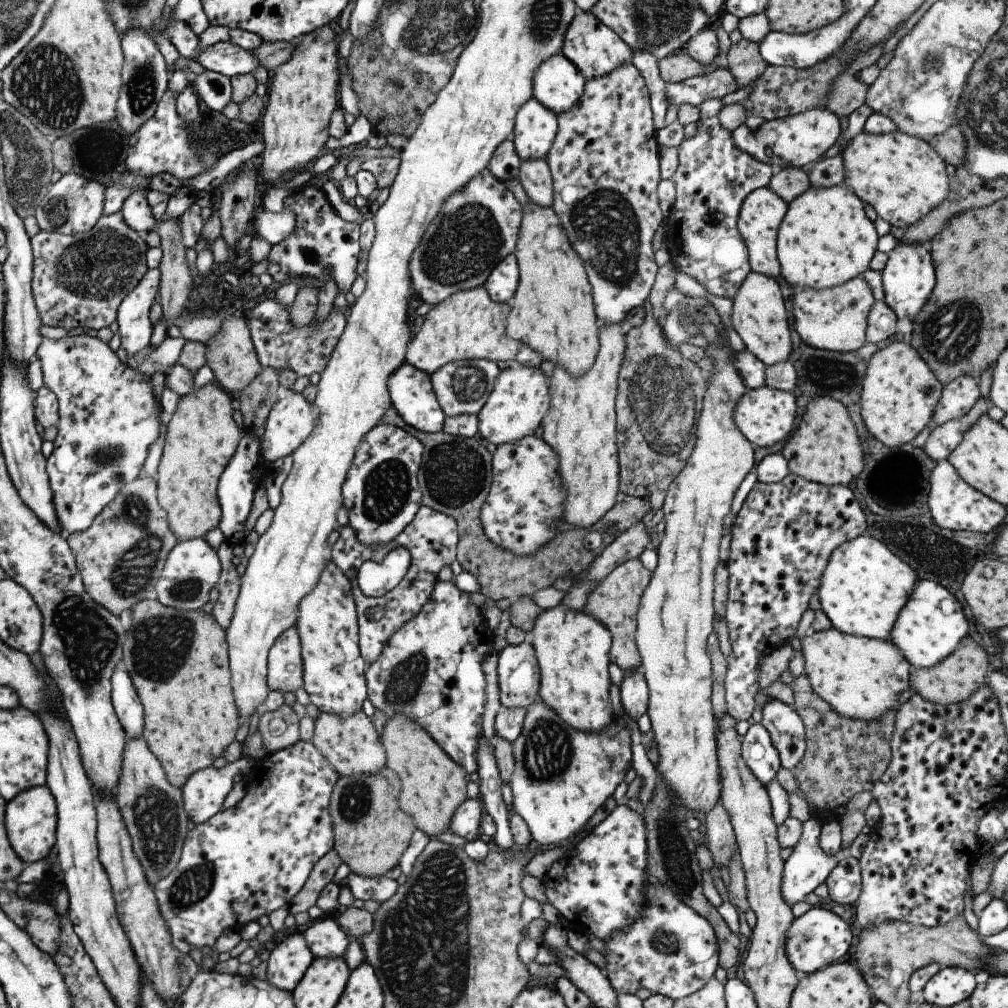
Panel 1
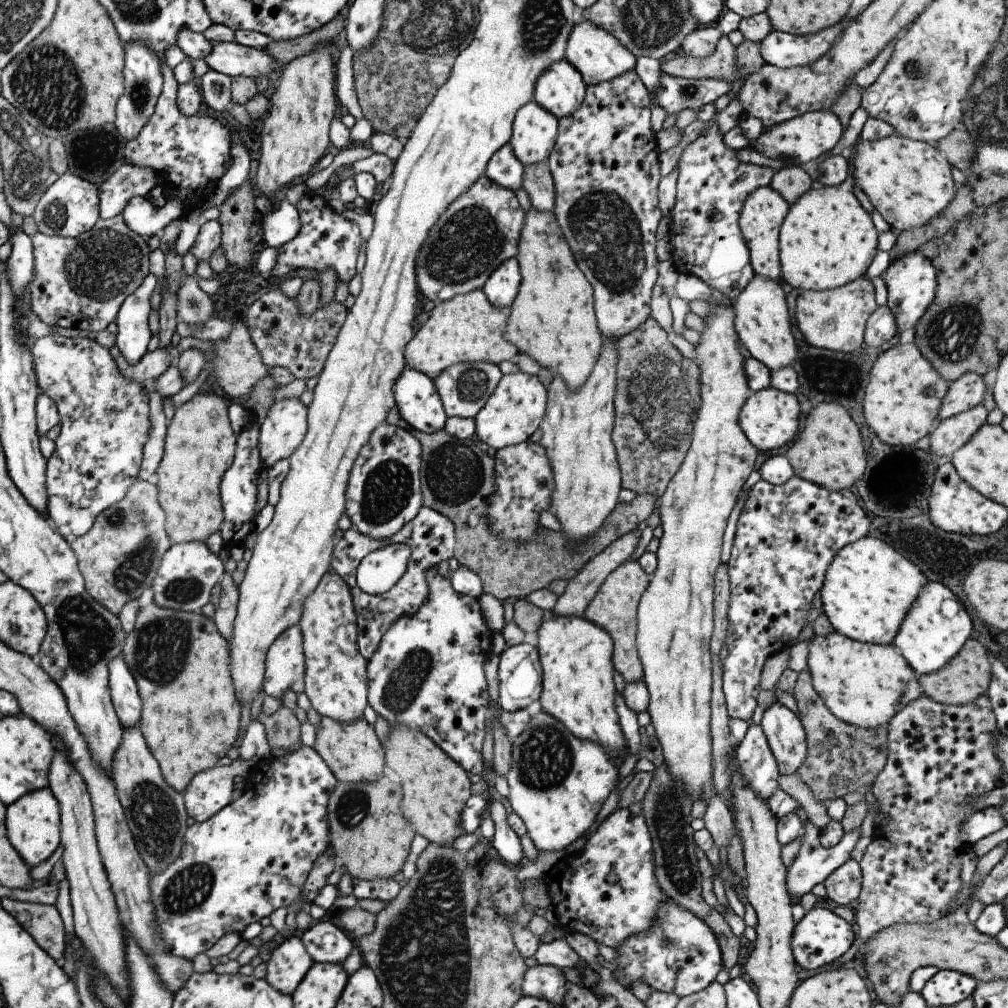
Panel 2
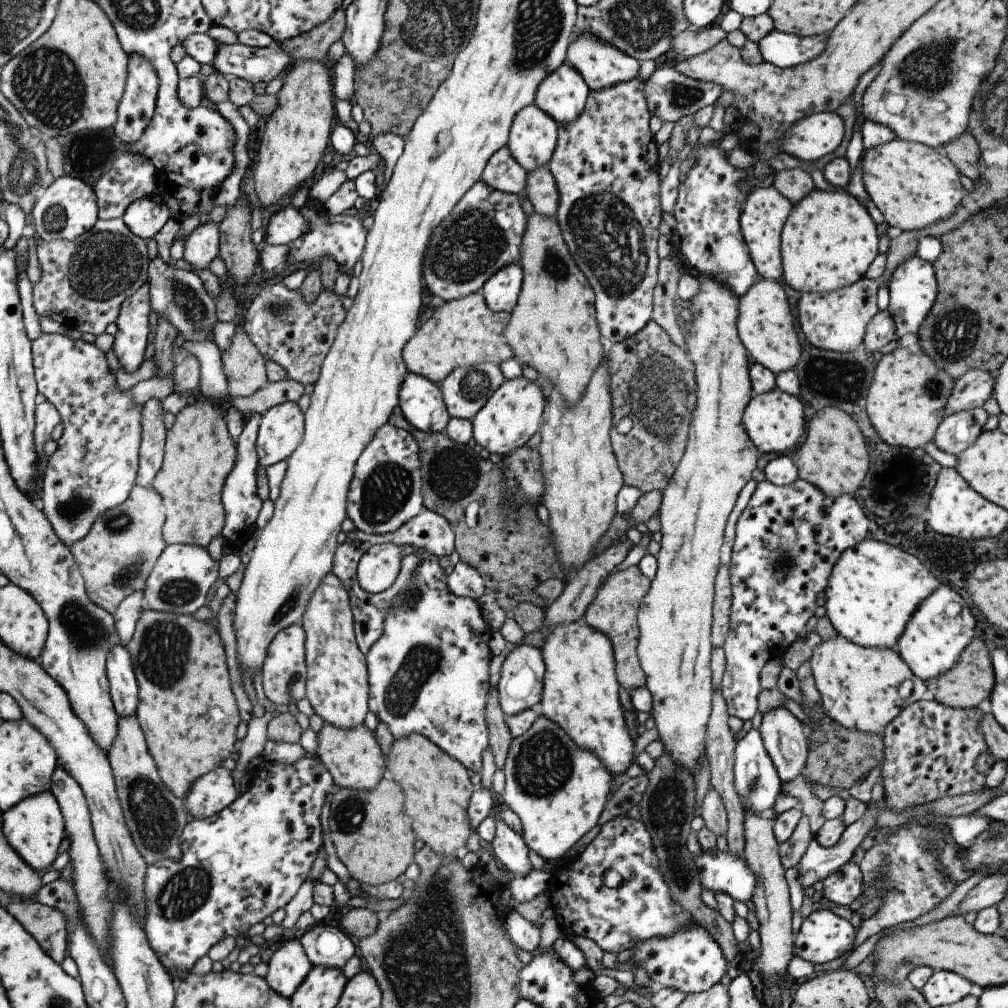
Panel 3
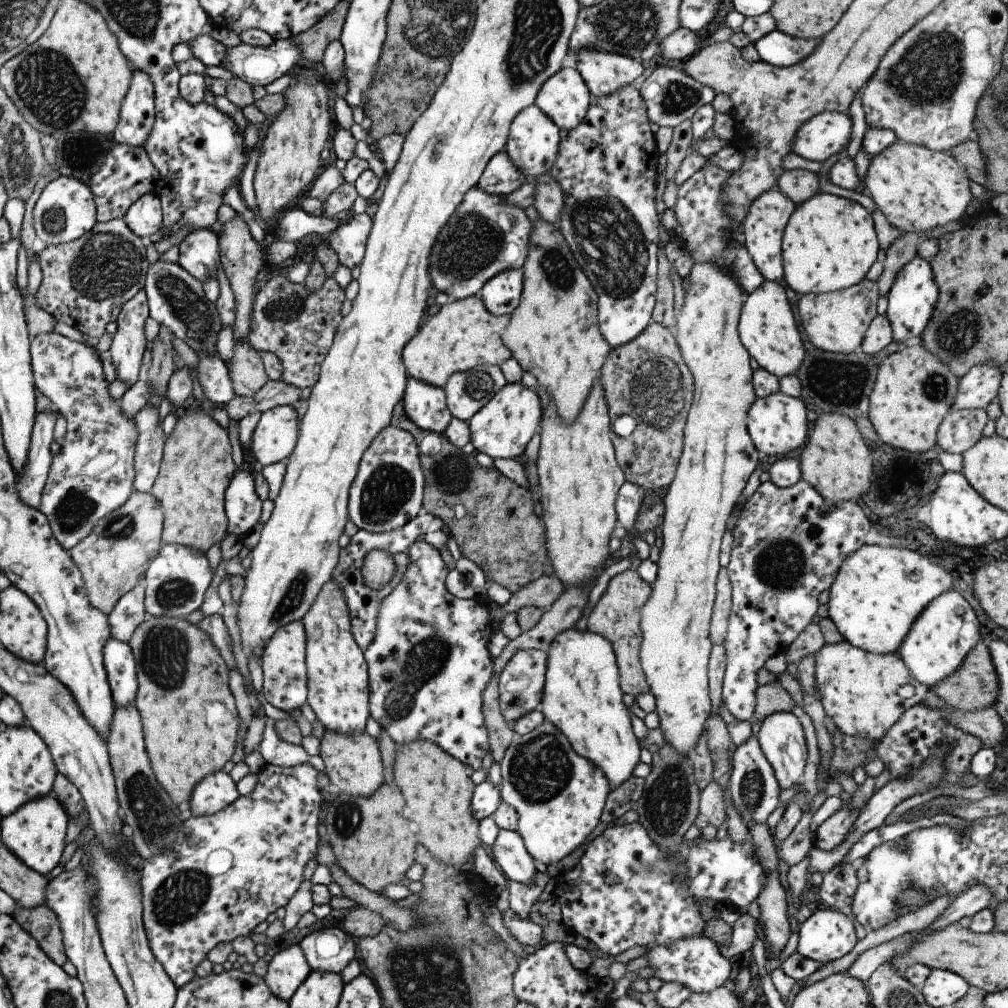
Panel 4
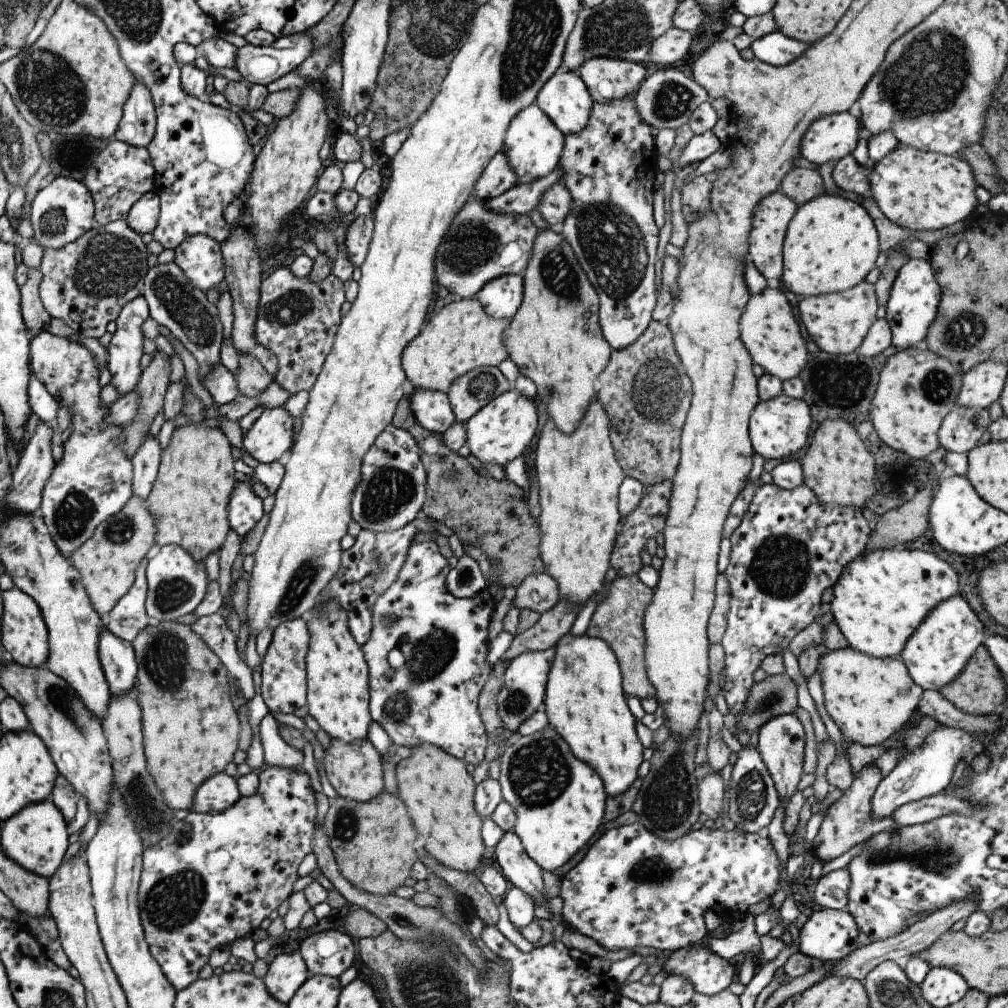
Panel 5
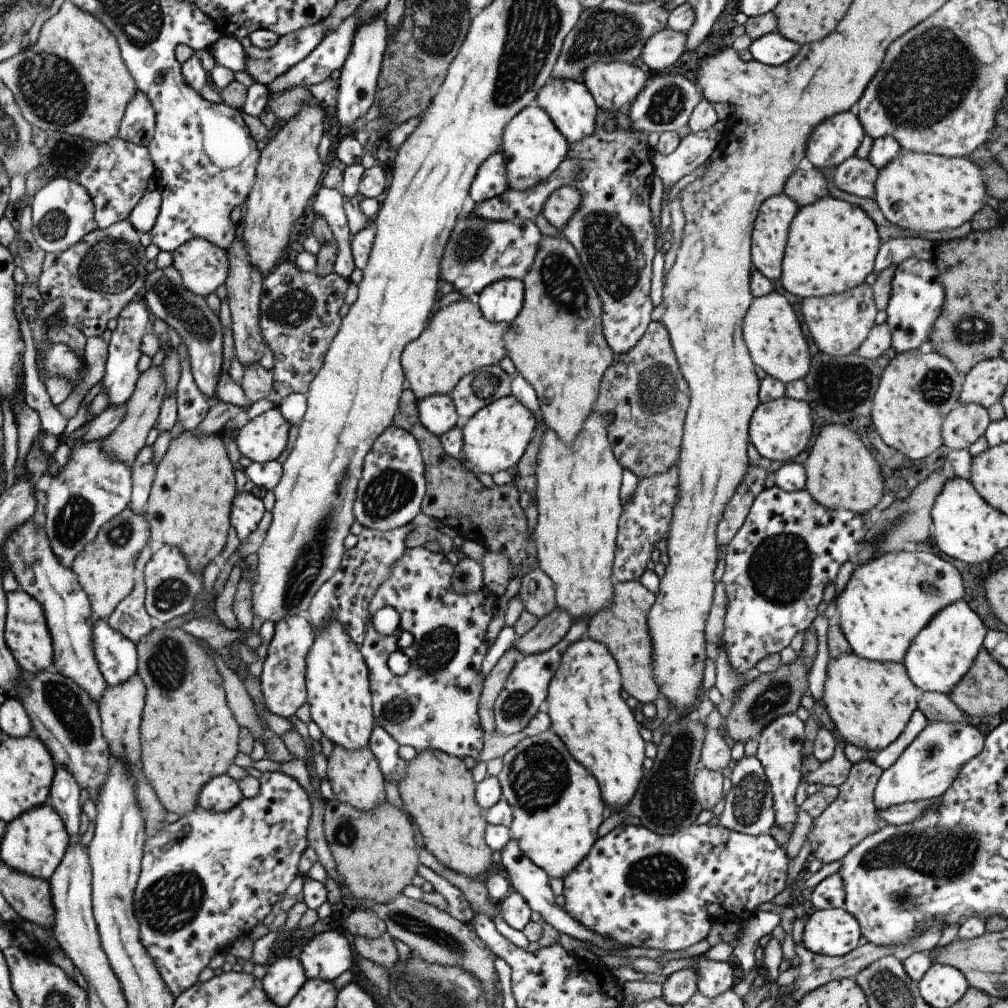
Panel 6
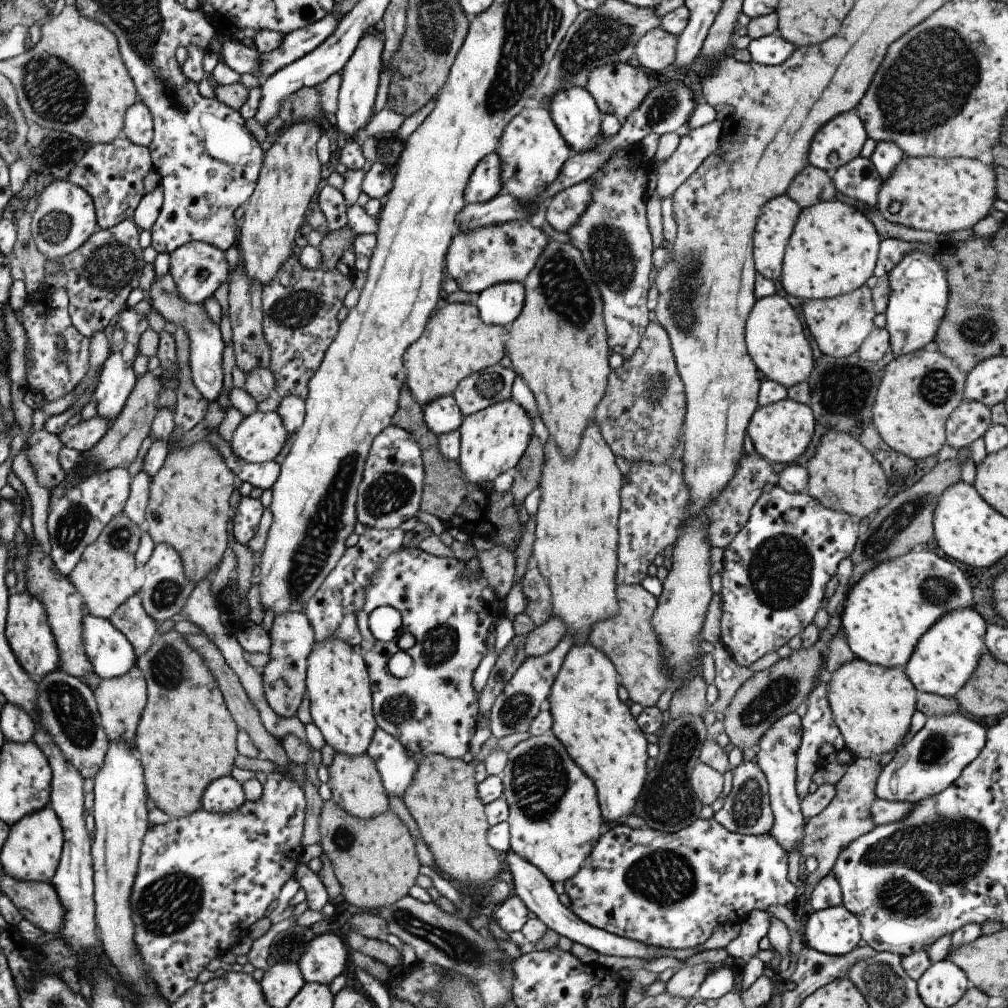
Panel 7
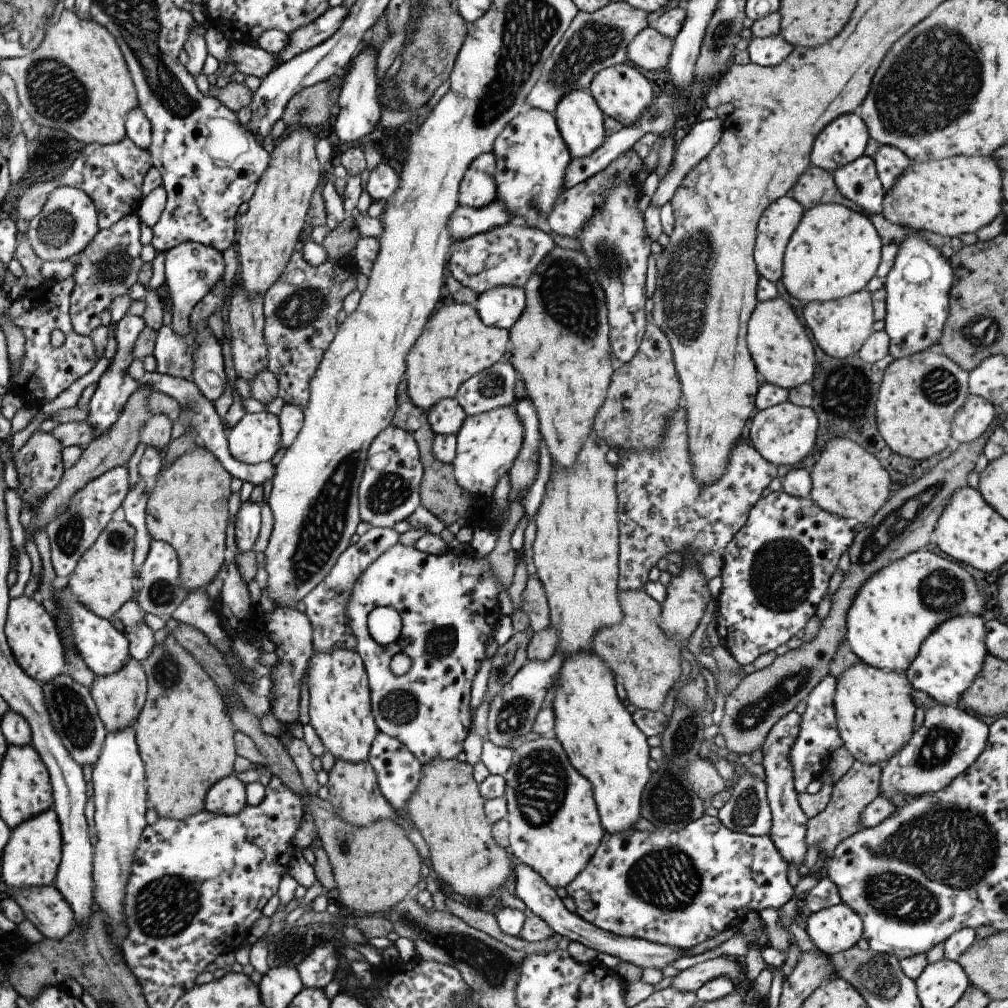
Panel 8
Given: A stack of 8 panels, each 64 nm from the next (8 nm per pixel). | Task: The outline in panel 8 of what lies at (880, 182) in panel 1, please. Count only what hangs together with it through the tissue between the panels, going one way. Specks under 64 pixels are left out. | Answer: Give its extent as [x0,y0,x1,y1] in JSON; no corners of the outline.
[883,155,1003,236]

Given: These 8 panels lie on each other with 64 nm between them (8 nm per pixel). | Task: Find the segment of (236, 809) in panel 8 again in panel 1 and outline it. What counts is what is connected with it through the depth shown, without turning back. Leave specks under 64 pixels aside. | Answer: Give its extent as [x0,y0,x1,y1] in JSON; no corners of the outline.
[180,756,256,825]

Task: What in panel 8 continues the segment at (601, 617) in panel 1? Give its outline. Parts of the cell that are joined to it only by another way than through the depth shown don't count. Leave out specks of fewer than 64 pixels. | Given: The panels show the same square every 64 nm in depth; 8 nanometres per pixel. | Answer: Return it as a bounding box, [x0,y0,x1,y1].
[591,588,682,711]

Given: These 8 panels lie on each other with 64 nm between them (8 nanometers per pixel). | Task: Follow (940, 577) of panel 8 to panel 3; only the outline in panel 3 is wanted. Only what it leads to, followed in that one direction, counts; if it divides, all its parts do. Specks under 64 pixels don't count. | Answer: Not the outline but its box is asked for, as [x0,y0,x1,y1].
[826,539,938,649]

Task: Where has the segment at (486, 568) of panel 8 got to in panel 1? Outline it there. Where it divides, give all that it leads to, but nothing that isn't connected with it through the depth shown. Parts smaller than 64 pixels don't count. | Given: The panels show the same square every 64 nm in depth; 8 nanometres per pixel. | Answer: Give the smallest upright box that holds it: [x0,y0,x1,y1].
[366,580,495,774]

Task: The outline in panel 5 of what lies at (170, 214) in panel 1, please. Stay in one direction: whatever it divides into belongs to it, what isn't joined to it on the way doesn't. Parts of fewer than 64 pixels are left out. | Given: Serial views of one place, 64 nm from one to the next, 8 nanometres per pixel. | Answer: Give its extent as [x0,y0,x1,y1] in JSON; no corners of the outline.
[126,191,160,236]

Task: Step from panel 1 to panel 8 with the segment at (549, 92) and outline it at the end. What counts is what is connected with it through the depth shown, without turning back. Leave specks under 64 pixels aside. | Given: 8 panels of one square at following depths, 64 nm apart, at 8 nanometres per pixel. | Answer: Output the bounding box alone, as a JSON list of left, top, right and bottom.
[553,90,607,159]

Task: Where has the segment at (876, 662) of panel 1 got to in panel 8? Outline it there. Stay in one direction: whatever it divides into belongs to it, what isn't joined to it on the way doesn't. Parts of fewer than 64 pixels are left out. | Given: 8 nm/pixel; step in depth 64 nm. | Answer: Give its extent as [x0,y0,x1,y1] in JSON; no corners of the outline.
[833,661,917,768]

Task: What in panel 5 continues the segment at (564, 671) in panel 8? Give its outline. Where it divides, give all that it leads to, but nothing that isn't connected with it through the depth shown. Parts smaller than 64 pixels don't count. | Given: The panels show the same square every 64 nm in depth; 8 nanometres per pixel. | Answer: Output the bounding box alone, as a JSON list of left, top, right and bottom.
[544,634,644,796]

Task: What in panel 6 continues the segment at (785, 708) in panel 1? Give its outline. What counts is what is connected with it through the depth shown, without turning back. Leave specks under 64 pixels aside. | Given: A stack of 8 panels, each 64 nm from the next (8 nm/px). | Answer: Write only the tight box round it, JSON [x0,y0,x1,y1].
[756,713,805,835]

